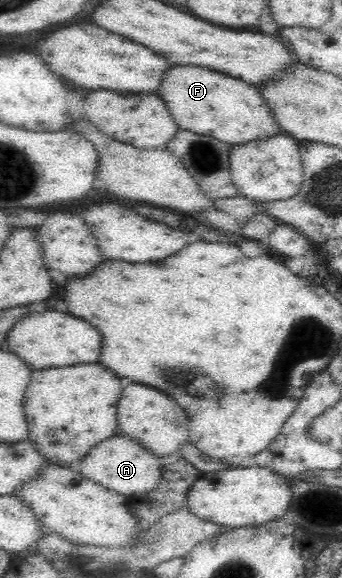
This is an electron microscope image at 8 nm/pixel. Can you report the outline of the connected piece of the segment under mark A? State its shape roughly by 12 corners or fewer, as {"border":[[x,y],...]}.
{"border":[[111,436],[76,467],[132,500],[161,482],[164,459]]}

